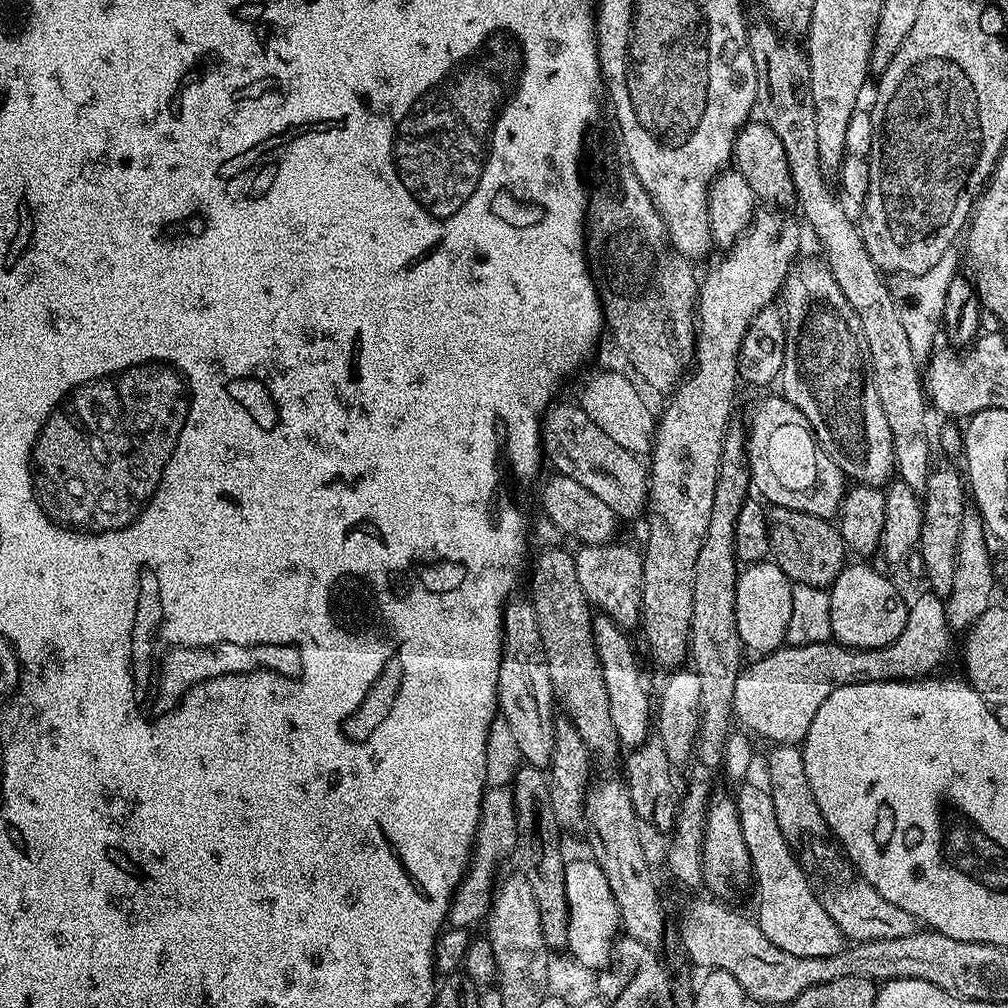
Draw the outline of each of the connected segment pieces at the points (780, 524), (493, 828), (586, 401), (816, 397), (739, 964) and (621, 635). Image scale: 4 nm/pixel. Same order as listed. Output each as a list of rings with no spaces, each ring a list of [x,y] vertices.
[[[773,505],[766,514],[768,521],[768,541],[774,562],[786,574],[788,580],[795,585],[810,585],[815,588],[831,587],[838,573],[846,566],[845,554],[848,554],[844,540],[840,536],[839,529],[829,520],[820,519],[817,516],[806,514],[804,511],[794,511],[786,507]]]
[[[489,787],[484,793],[484,800],[480,803],[480,821],[476,827],[476,843],[472,845],[472,858],[468,869],[464,871],[464,876],[460,880],[454,893],[452,905],[448,908],[447,923],[453,928],[471,929],[471,924],[476,924],[485,919],[489,909],[492,908],[492,893],[494,885],[497,883],[496,867],[509,855],[515,853],[516,841],[518,840],[518,822],[516,821],[516,807],[512,801],[511,787],[504,788]]]
[[[602,370],[590,375],[582,384],[578,403],[595,425],[618,446],[639,456],[651,451],[657,426],[655,413],[646,407],[641,389],[636,388],[622,373]]]
[[[797,259],[783,287],[788,290],[796,288],[792,292],[794,307],[813,304],[800,337],[794,340],[796,357],[793,360],[791,357],[791,367],[783,377],[784,399],[802,410],[817,445],[826,453],[827,459],[841,468],[849,481],[887,485],[896,476],[894,438],[882,402],[878,402],[870,342],[866,342],[862,318],[858,318],[856,311],[846,302],[834,274],[823,259]]]
[[[716,898],[692,900],[684,917],[680,920],[680,938],[689,958],[700,970],[726,970],[738,978],[742,990],[746,990],[759,1005],[791,1005],[810,986],[834,982],[840,972],[848,972],[848,956],[839,952],[832,957],[798,957],[780,950],[766,934],[757,921],[747,920],[740,912],[727,908],[727,903]]]
[[[603,614],[593,615],[592,633],[602,678],[606,682],[606,698],[610,698],[610,719],[614,721],[614,730],[625,749],[642,746],[650,739],[651,732],[648,731],[654,728],[654,700],[648,697],[648,688],[644,685],[636,652],[628,641],[629,633]]]

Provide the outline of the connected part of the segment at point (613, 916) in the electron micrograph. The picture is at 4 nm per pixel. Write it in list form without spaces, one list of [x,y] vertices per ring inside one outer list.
[[[569,859],[564,866],[566,874],[566,902],[568,903],[568,942],[570,956],[586,968],[603,970],[612,960],[612,949],[622,932],[618,902],[606,882],[606,874],[595,860]]]

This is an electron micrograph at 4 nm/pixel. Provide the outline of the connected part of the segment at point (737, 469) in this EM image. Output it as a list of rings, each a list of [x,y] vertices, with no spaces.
[[[729,430],[724,433],[722,458],[718,466],[718,480],[714,486],[714,510],[710,510],[710,526],[706,530],[706,538],[702,542],[702,550],[698,550],[696,559],[696,577],[694,578],[694,598],[692,599],[692,627],[690,629],[690,660],[695,670],[705,667],[713,668],[728,663],[728,667],[741,666],[742,645],[736,629],[736,577],[738,561],[734,546],[734,530],[738,510],[742,510],[744,501],[750,496],[750,477],[748,474],[748,454],[746,451],[746,436],[743,431]]]

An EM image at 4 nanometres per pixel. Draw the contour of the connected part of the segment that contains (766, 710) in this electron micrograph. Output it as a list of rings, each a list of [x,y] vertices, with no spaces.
[[[924,590],[916,601],[911,601],[902,634],[884,648],[847,648],[835,642],[793,644],[753,659],[756,661],[749,668],[745,667],[736,679],[736,696],[732,700],[735,719],[739,723],[741,720],[750,731],[769,736],[772,742],[785,738],[802,742],[810,730],[810,722],[814,722],[814,714],[818,714],[818,706],[822,706],[834,690],[879,680],[927,678],[947,658],[951,635],[941,597]]]

